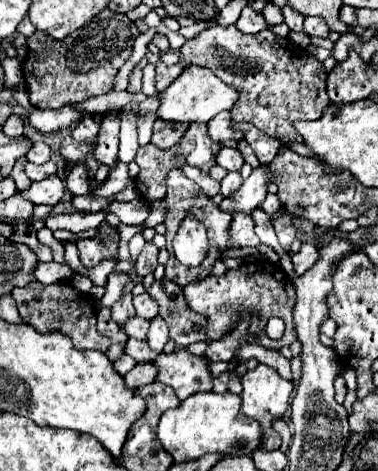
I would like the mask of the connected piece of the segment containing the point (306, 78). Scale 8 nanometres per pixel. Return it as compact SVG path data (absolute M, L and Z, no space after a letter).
M237 26L205 28L183 44L179 58L183 64L209 68L217 78L239 92L239 100L231 108L235 122L249 122L279 140L301 142L293 130L293 122L317 120L329 104L325 92L327 72L323 64L313 56L307 56L303 48L297 48L289 38L275 36L269 30L243 34Z

